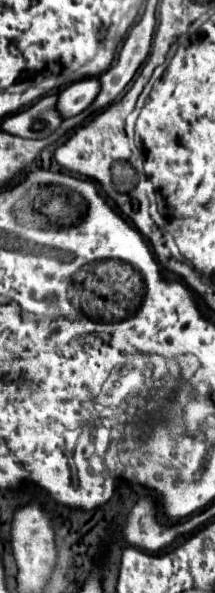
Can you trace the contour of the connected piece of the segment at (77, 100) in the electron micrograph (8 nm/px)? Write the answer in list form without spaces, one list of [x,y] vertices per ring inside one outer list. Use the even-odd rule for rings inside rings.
[[[96,78],[80,80],[80,82],[66,86],[62,92],[58,92],[58,100],[56,100],[58,114],[62,118],[72,118],[72,116],[80,114],[88,106],[88,102],[92,102],[92,98],[96,98],[98,90],[100,90],[100,84]]]

